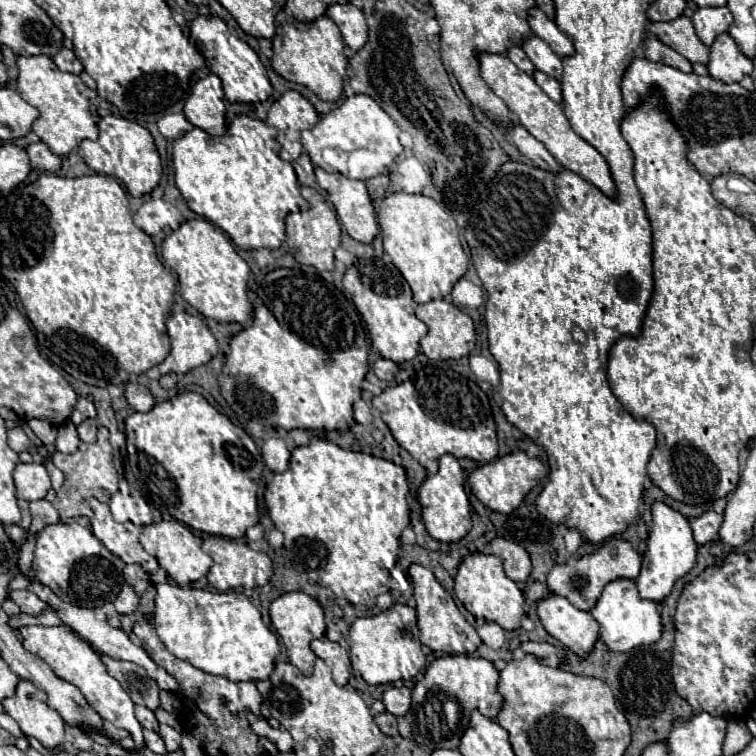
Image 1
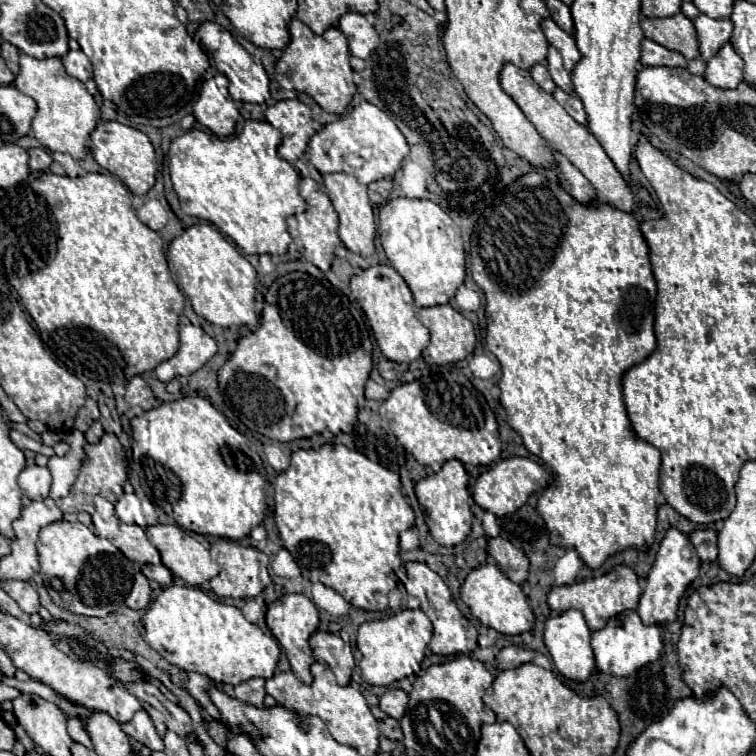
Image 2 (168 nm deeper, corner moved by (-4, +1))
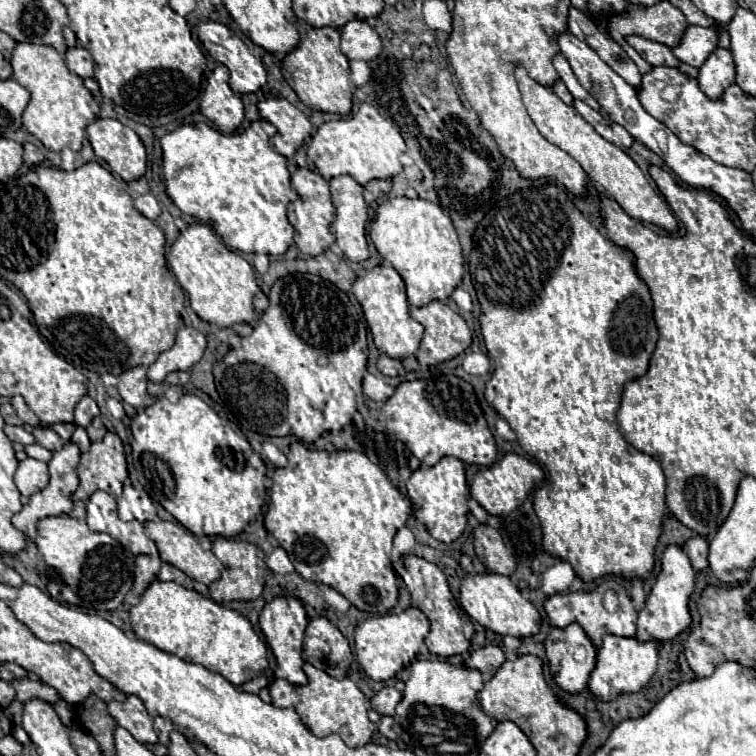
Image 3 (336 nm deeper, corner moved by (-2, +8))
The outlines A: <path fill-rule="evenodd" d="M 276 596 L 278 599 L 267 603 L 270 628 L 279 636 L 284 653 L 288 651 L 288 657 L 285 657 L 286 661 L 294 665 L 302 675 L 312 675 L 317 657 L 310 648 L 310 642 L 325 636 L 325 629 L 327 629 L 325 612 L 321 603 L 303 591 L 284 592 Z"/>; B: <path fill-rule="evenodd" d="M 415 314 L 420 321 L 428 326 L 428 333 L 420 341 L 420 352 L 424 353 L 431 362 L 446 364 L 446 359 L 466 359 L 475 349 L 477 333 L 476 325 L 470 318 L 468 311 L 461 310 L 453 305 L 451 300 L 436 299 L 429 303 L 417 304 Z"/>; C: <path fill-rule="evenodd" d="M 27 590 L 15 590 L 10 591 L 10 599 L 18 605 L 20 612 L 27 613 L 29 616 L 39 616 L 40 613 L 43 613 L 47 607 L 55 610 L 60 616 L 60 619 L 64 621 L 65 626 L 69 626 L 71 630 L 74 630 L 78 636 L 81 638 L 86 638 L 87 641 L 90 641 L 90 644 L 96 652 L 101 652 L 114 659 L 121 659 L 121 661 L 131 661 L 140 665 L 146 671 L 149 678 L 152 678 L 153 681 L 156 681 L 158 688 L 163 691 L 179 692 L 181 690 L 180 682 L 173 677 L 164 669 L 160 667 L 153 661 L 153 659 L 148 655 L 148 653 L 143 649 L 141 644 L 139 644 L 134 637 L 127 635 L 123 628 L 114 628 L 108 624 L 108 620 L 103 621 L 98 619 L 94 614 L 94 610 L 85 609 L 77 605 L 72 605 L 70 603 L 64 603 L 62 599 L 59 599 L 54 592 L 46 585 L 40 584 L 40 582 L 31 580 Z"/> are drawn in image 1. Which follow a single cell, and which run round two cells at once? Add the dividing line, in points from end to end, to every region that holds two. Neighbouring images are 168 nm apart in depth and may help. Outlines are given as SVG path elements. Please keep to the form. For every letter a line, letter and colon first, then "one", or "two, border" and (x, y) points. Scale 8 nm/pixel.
A: one
B: one
C: two, border (27, 590), (31, 590), (48, 606)

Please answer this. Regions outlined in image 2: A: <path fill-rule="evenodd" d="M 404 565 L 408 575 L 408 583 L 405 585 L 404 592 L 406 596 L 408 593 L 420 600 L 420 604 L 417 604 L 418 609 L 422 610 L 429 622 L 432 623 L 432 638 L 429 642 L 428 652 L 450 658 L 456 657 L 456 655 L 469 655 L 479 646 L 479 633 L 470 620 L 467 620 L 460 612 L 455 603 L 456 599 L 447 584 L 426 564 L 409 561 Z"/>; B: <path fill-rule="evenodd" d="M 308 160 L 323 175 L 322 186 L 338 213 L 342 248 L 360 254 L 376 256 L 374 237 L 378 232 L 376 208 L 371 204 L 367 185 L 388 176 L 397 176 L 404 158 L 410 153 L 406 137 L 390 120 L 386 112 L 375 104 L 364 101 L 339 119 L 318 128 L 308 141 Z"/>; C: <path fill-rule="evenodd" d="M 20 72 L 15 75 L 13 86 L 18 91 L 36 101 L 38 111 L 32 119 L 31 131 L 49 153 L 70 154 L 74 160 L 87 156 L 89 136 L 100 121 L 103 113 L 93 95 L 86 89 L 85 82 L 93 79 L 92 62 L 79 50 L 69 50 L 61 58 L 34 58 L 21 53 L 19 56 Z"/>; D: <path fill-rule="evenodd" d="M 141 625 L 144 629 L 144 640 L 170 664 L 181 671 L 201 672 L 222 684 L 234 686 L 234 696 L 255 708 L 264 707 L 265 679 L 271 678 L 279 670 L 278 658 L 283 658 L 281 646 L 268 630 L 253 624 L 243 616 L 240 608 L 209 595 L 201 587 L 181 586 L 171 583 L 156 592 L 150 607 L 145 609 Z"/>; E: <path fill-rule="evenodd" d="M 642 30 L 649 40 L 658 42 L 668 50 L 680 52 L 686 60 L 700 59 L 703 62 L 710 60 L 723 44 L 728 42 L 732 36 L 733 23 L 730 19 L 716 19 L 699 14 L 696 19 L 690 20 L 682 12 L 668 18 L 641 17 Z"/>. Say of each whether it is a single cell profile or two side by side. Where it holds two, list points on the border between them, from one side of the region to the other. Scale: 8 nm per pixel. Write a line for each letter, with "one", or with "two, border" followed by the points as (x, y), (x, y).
A: one
B: two, border (324, 174), (330, 172), (350, 173), (366, 185)
C: two, border (61, 58), (60, 61), (64, 69), (84, 83)
D: two, border (264, 679), (259, 676), (250, 677), (234, 687)
E: two, border (693, 20), (692, 23), (697, 36), (700, 58)

